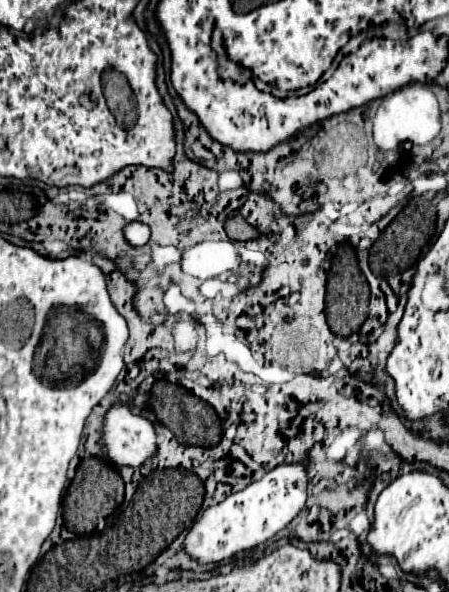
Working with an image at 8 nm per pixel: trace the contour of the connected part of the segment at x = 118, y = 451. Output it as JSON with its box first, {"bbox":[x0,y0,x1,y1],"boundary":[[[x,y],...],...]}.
{"bbox":[103,404,157,466],"boundary":[[[115,404],[103,426],[103,458],[113,462],[115,466],[141,466],[147,458],[151,458],[157,450],[157,436],[153,430],[153,422],[147,420],[143,414],[135,412],[135,406],[121,406]]]}

